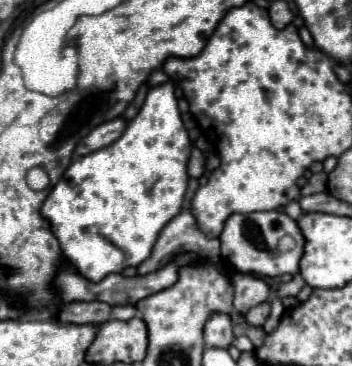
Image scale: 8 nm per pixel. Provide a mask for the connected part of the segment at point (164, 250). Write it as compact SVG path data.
M184 208L162 228L152 254L138 266L138 274L148 274L164 268L168 260L180 252L196 252L212 262L222 262L218 238L208 238L200 230L190 208Z

